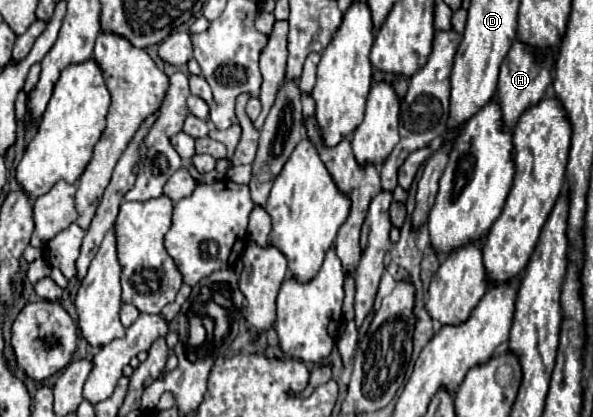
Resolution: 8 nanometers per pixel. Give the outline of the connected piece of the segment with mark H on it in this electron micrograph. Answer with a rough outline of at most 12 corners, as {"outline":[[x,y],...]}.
{"outline":[[516,41],[502,61],[496,103],[512,131],[552,83],[552,55]]}

